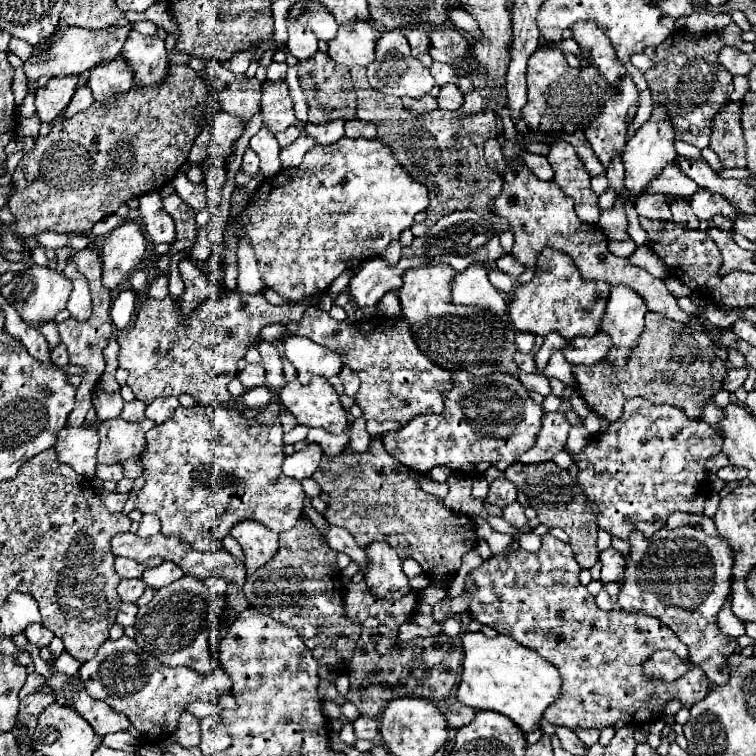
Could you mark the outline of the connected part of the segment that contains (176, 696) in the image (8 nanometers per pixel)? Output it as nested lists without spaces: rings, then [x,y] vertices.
[[[126,635],[120,639],[108,639],[98,649],[96,657],[80,667],[80,677],[94,699],[100,699],[114,711],[124,713],[144,739],[156,739],[150,743],[160,743],[176,731],[176,721],[188,703],[218,701],[220,695],[232,689],[232,683],[222,667],[214,669],[210,675],[198,675],[188,667],[168,667],[160,661],[148,661],[136,641]]]

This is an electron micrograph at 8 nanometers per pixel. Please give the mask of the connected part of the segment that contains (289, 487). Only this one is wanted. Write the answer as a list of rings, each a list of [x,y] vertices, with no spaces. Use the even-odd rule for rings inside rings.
[[[178,407],[166,423],[156,425],[152,431],[146,433],[146,445],[140,453],[140,461],[144,465],[146,483],[144,489],[138,493],[136,509],[142,513],[158,515],[164,535],[180,537],[198,551],[220,549],[224,537],[242,519],[258,521],[274,533],[288,531],[296,525],[304,509],[306,495],[300,481],[290,479],[282,473],[282,423],[278,417],[268,423],[260,423],[256,419],[244,419],[244,409],[238,407]],[[218,465],[222,465],[226,471],[220,471]],[[196,517],[198,525],[204,525],[200,519],[206,519],[208,527],[196,527]]]

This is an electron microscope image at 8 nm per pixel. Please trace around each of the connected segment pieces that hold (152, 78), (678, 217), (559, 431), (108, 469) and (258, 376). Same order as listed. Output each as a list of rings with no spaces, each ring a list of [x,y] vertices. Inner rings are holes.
[[[130,31],[122,53],[128,65],[136,73],[134,85],[154,85],[162,83],[168,75],[168,53],[164,47],[164,39],[156,35],[142,35],[138,31]]]
[[[688,199],[672,201],[670,209],[672,209],[672,215],[674,215],[676,223],[682,223],[688,229],[698,229],[698,217],[692,213],[692,209],[688,205]]]
[[[562,411],[546,413],[542,417],[542,429],[540,429],[540,435],[536,439],[536,445],[532,449],[528,449],[526,453],[522,453],[520,457],[516,457],[516,461],[520,461],[520,463],[550,461],[554,453],[564,449],[570,427],[572,425],[570,425],[570,421],[566,419],[566,415]]]
[[[98,465],[96,477],[100,481],[120,481],[122,479],[122,465]]]
[[[246,365],[238,373],[238,379],[244,385],[244,389],[254,389],[254,387],[264,385],[264,375],[266,373],[264,373],[264,367],[262,365]]]

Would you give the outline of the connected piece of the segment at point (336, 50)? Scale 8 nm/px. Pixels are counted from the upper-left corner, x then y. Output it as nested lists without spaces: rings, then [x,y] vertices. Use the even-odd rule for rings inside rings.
[[[354,21],[344,23],[338,29],[338,35],[328,41],[328,55],[346,67],[370,65],[374,61],[374,45],[378,41],[378,31],[372,21]]]

